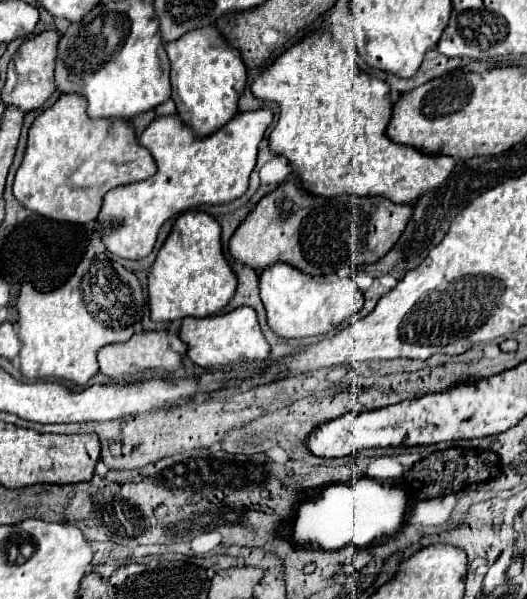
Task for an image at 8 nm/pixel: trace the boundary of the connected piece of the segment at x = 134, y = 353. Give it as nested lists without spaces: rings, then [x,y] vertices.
[[[150,331],[150,333],[134,335],[130,343],[102,347],[102,351],[98,351],[98,363],[100,363],[100,371],[108,379],[116,383],[128,383],[128,381],[134,381],[136,375],[142,375],[146,371],[162,369],[166,373],[176,373],[182,367],[182,357],[186,355],[186,351],[188,347],[186,343],[180,341],[178,335],[168,333],[168,331]]]

